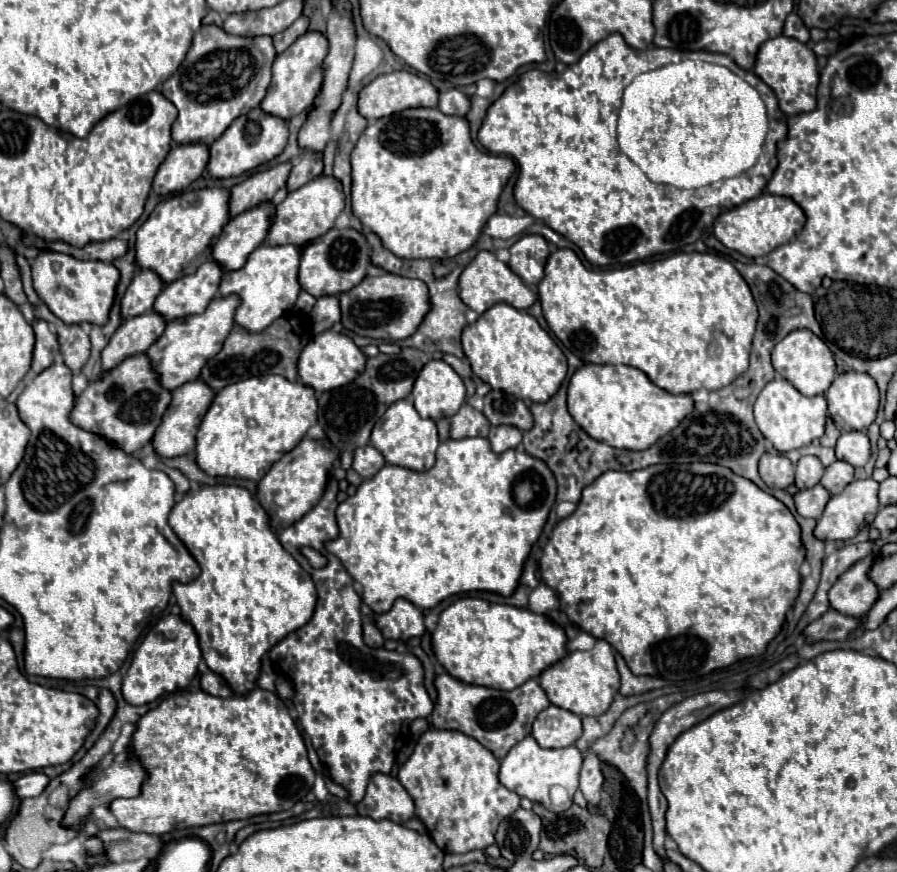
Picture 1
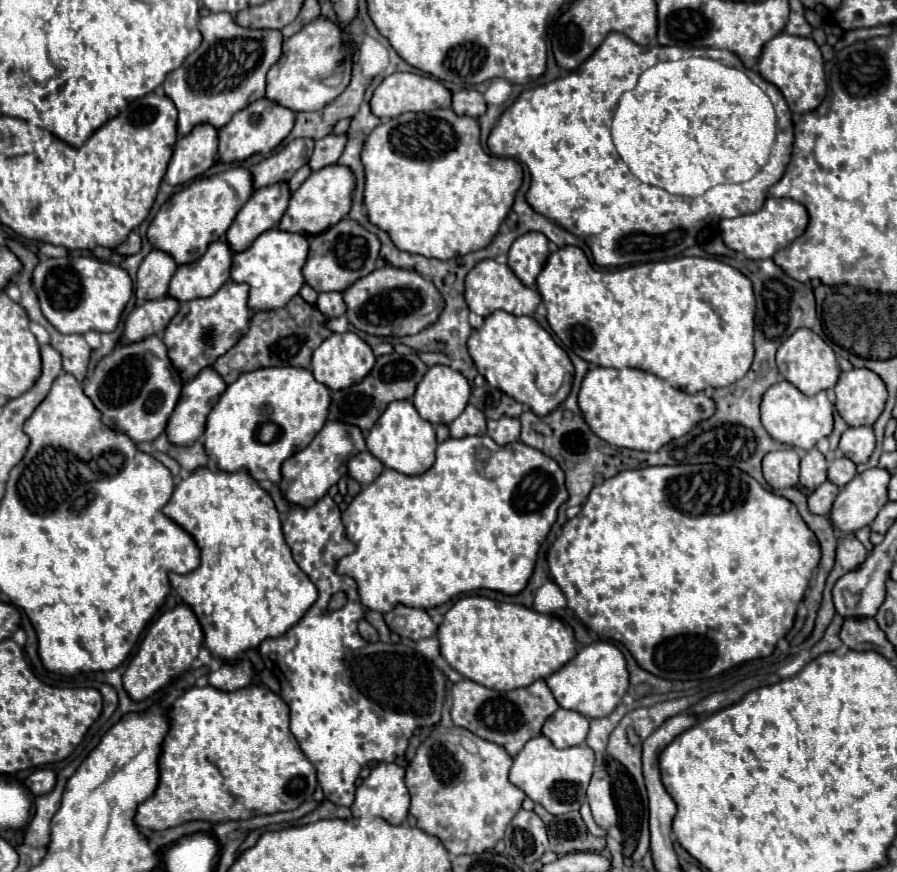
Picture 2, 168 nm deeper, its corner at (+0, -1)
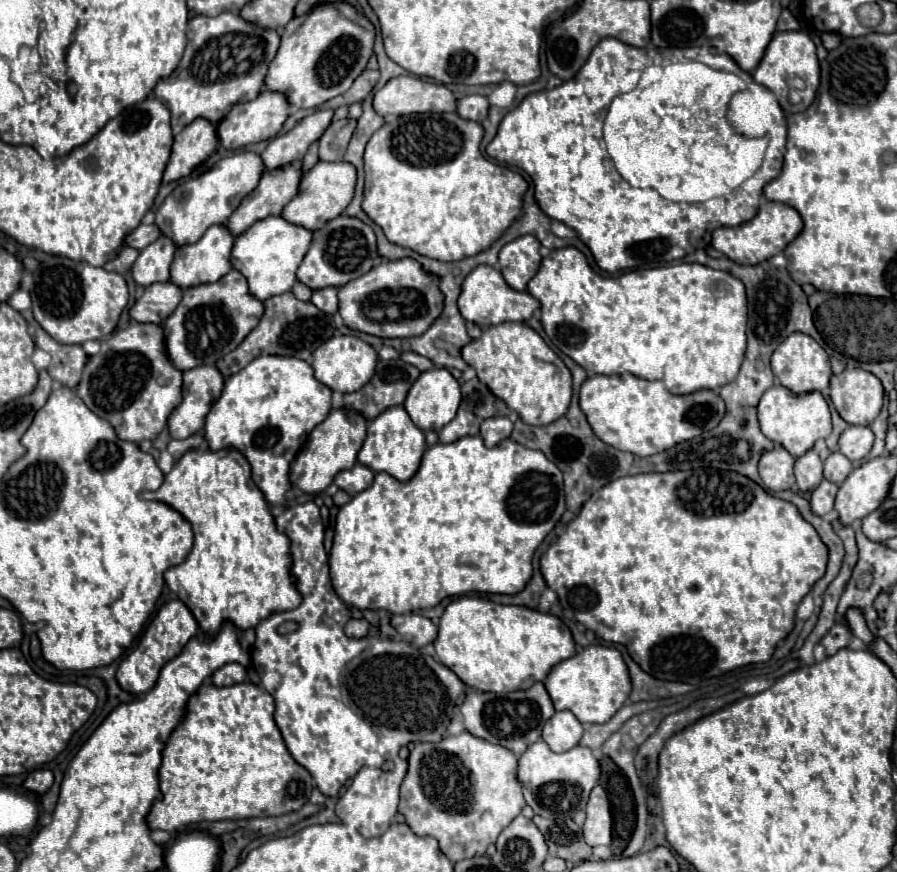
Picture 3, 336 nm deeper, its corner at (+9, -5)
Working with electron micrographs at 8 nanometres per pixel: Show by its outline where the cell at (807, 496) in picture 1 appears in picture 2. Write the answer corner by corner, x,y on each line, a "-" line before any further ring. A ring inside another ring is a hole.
825,481
809,495
809,511
815,515
829,515
831,505
839,493
839,487
831,481

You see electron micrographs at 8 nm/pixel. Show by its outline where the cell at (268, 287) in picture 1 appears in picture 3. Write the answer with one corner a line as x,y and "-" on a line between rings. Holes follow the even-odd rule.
266,217
252,225
244,235
236,237
232,247
232,267
240,271
250,287
250,295
258,301
266,301
270,295
282,295
292,291
296,283
296,271
310,247
312,233
304,227
286,223
282,217

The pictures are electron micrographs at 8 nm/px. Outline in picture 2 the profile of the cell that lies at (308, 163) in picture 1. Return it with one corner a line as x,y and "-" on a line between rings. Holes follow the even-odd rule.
329,133
327,137
319,139
315,143
315,151
309,159
309,165
313,171
325,167
325,165
333,165
339,161
339,155
343,153
347,145
347,135
335,135
335,133

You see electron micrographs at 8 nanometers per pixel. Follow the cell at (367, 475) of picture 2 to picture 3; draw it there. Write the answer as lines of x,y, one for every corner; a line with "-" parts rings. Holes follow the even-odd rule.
356,463
352,469
344,469
334,477
334,483
344,489
348,495
356,495
360,491
364,491
366,487
370,487
374,479
374,471
368,469
362,463

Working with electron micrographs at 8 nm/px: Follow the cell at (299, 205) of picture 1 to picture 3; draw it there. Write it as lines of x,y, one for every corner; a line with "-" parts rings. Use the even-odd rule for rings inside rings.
318,161
302,177
300,187
298,187
298,195
284,207
282,219
286,219
288,223
294,223
298,227
306,227
308,231
314,231
322,223
328,223
330,219
338,217
348,207
348,203
354,197
354,185
356,185
356,169
350,163

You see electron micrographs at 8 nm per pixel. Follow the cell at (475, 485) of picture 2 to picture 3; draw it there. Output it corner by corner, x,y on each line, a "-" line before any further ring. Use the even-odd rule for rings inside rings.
478,435
476,437
462,437
462,439
448,443
448,445
436,443
434,447
426,449
426,453
422,457
422,465
412,479
398,481
388,473
376,473
374,483
366,491
360,491
358,495
352,497
352,501
348,501
346,505
340,507
340,511
336,515
334,543
332,543
330,561
328,561
332,587
344,603
358,607
360,611
364,611
364,609
380,611
382,609
388,613
412,613
412,611
420,611
420,609
430,609
430,607
436,607
446,597
464,595
470,591
514,595
514,593
520,593
524,589
524,585
530,581
530,577
532,577
532,555
534,555
536,547
544,541
544,537
560,521
562,513
564,513
562,473
552,461
546,459
546,455
542,451
528,449
528,447
524,447
512,439
504,439
496,447
488,449

